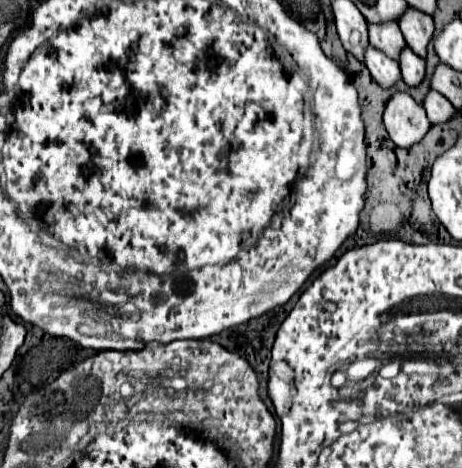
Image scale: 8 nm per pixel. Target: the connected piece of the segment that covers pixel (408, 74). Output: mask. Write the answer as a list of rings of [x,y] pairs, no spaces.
[[[406,47],[406,49],[402,49],[398,63],[400,63],[402,79],[406,85],[414,87],[422,81],[422,77],[424,77],[424,59],[422,57],[418,57],[414,51],[410,51]]]

